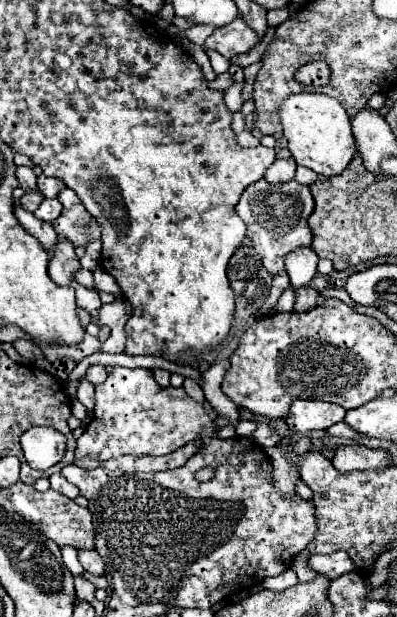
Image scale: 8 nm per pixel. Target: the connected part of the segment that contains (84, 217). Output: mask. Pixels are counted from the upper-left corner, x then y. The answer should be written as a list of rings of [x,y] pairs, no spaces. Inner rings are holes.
[[[62,189],[58,193],[58,201],[62,203],[62,215],[52,223],[54,231],[70,241],[74,247],[88,247],[92,241],[98,241],[102,235],[102,227],[98,219],[94,219],[76,193],[72,189]]]

